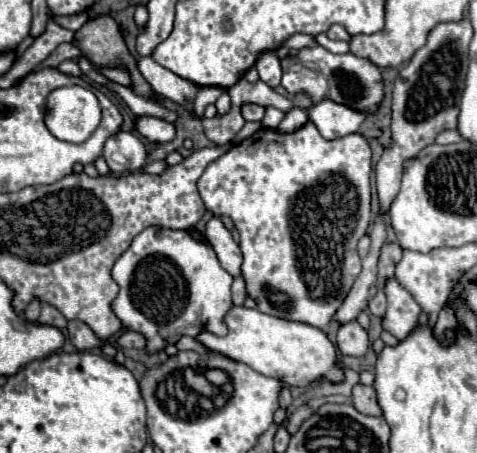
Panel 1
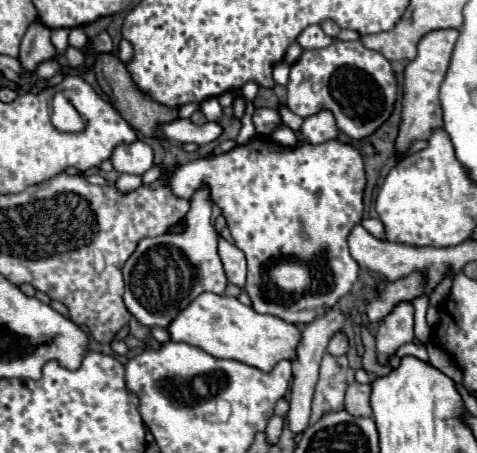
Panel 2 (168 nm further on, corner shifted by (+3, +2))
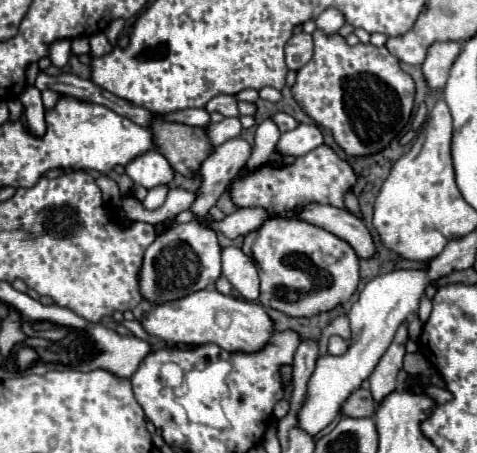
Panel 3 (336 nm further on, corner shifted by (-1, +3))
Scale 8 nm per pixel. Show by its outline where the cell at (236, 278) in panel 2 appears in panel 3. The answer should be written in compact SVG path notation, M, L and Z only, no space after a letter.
M226 247L222 251L222 275L238 289L246 301L258 301L260 279L256 263L238 247Z

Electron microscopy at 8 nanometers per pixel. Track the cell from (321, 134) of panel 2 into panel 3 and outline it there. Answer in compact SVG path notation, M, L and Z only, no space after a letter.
M300 123L296 129L286 131L280 135L278 143L276 143L276 151L286 157L286 155L306 155L308 151L316 149L318 145L322 145L322 133L316 125L304 125Z

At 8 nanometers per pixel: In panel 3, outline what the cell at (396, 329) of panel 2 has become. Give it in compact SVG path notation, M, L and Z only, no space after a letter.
M402 323L398 327L398 333L382 359L378 361L374 373L370 375L370 393L376 403L382 403L386 395L390 395L396 389L396 375L402 369L402 359L404 359L404 345L408 341L408 325Z

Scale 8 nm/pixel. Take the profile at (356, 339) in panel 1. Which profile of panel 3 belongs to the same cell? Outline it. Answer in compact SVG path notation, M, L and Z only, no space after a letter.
M330 337L328 341L328 353L330 355L344 355L344 351L348 349L348 343L342 339L342 337Z

